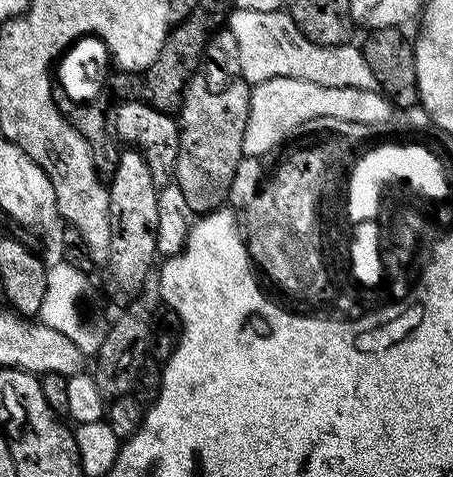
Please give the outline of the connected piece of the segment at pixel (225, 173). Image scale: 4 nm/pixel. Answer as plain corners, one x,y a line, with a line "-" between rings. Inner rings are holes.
197,75
186,81
181,95
181,108
176,118
179,151
173,177
195,215
212,213
228,202
236,167
246,156
243,135
247,131
251,89
244,80
236,80
222,89
212,89

